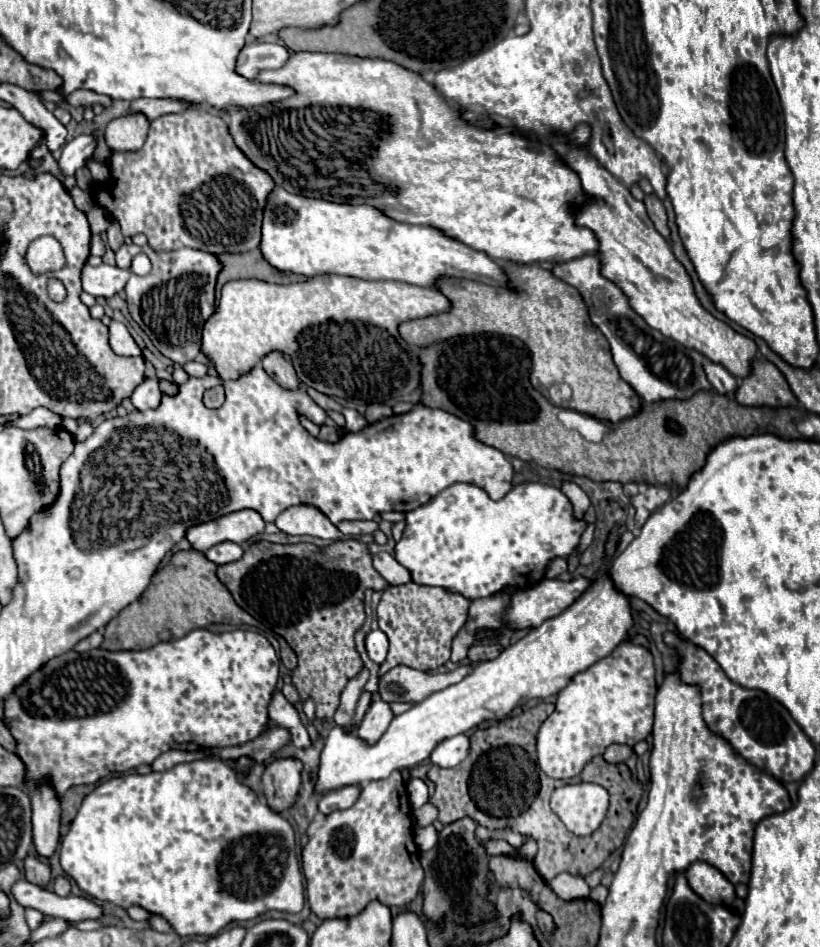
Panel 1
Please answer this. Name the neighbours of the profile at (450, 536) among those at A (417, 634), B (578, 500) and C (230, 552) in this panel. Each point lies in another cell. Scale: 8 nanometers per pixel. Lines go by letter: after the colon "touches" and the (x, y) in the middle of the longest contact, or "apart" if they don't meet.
A: touches (442, 587)
B: touches (567, 497)
C: apart

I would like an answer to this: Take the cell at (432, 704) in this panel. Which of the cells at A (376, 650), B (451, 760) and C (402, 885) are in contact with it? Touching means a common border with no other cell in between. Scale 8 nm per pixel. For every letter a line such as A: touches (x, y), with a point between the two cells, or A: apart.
A: apart
B: touches (443, 740)
C: touches (381, 779)

